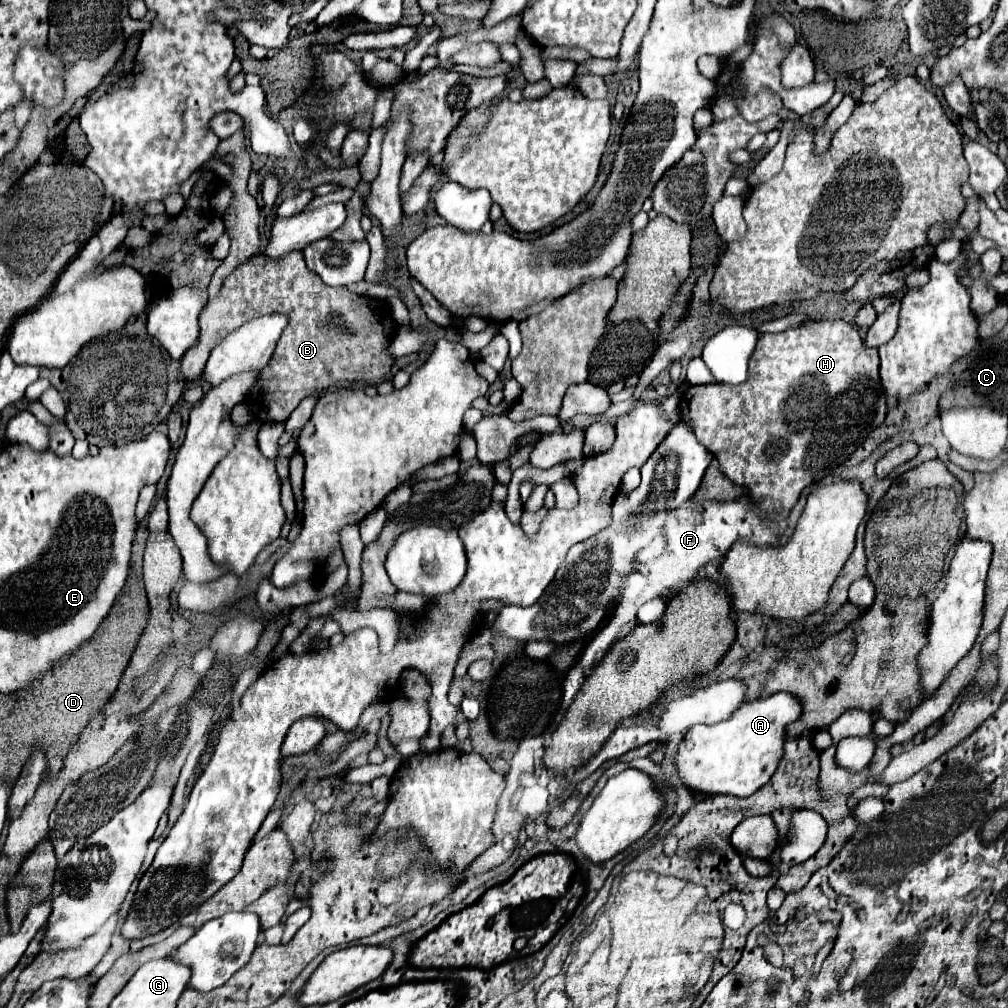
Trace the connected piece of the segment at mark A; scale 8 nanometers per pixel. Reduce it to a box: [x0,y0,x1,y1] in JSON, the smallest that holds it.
[674,692,800,798]

